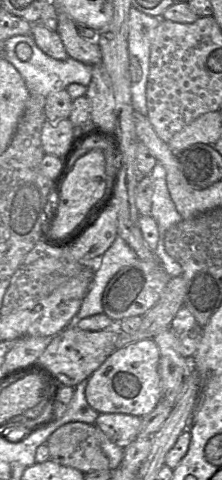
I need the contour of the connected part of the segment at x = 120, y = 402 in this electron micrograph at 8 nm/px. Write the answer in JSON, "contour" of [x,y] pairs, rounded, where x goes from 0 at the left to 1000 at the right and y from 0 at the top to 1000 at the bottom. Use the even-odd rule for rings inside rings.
{"contour":[[[649,706],[523,727],[396,788],[383,825],[441,860],[554,860],[644,869],[730,833],[712,777],[721,735],[689,706]]]}

